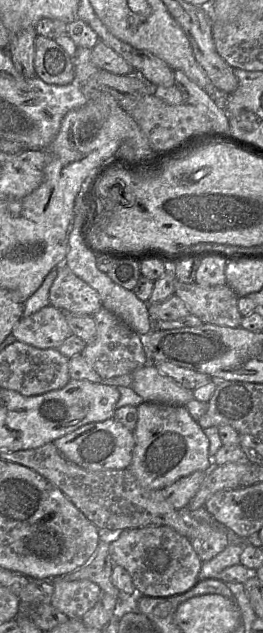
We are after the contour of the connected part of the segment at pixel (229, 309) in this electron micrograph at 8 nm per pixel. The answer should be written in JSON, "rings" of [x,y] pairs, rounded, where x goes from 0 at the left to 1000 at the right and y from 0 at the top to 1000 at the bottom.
{"rings":[[[669,445],[662,466],[772,510],[878,518],[916,515],[924,499],[905,490],[909,468],[863,449],[768,453],[745,447]]]}

